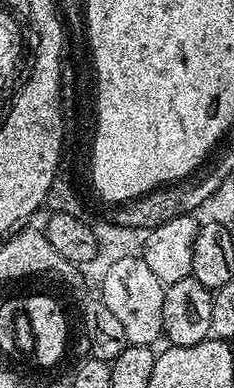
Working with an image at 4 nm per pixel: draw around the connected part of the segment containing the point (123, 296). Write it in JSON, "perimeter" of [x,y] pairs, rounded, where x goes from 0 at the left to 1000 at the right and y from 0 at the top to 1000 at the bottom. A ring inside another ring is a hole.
{"perimeter":[[[615,665],[509,668],[483,683],[440,696],[444,727],[427,735],[423,773],[470,791],[470,804],[521,832],[538,853],[551,889],[671,887],[667,876],[701,869],[692,843],[692,771],[701,768],[701,732],[624,688]]]}

